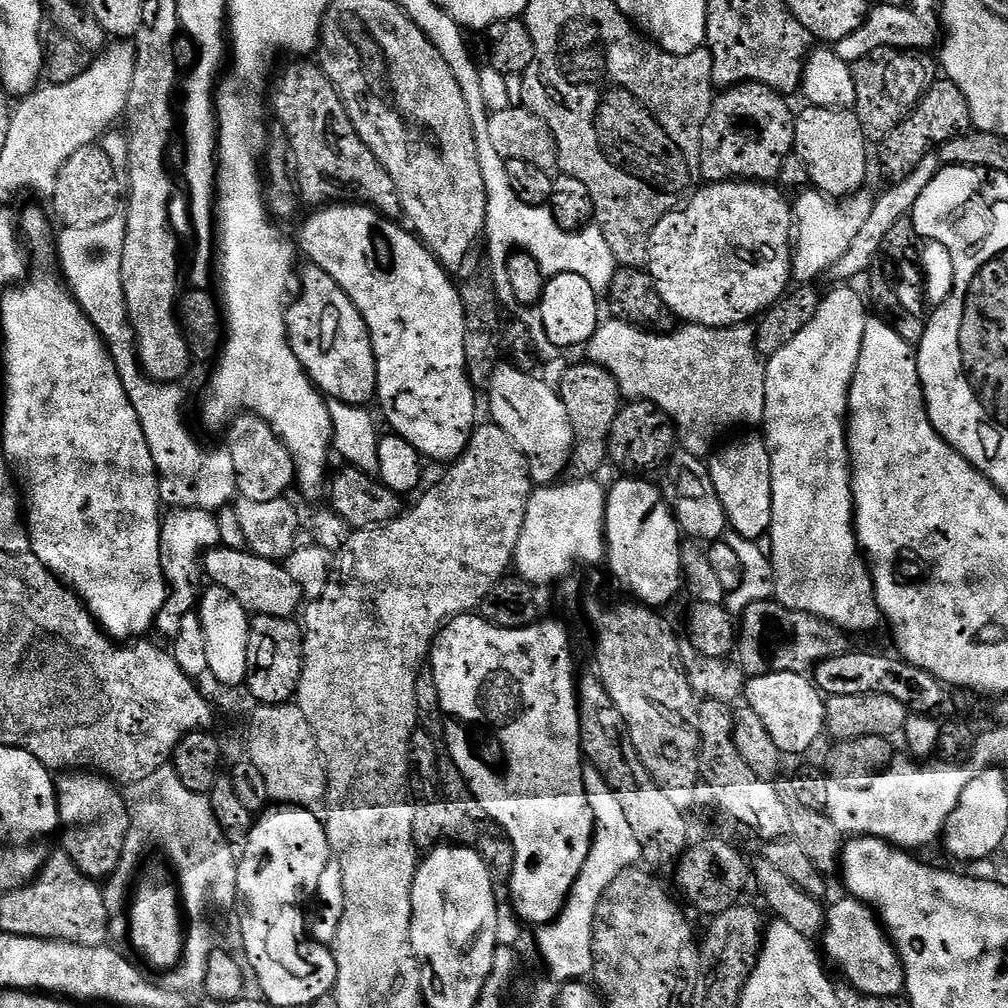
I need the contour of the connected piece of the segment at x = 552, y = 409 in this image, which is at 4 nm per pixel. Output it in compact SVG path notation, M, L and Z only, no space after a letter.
M501 362L492 371L486 385L488 391L488 412L491 423L498 425L514 442L514 446L522 455L528 457L528 468L532 471L532 483L536 486L551 486L561 479L560 476L570 468L572 459L572 446L576 435L570 426L570 414L566 414L566 406L562 406L562 398L555 387L548 388L544 380L539 380L539 375L518 370L513 364Z

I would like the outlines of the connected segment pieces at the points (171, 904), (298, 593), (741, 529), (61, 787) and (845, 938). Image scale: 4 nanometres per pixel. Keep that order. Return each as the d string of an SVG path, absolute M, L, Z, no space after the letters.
M152 864L146 868L139 873L130 896L130 907L126 912L128 917L126 940L127 943L132 943L133 950L150 965L172 970L177 967L184 955L186 924L184 920L180 921L181 893L171 871L168 873L160 864Z
M221 546L205 552L202 557L203 575L207 579L209 576L212 579L209 581L215 587L230 590L230 594L234 594L234 598L238 598L240 605L250 614L270 618L295 617L301 611L306 597L298 582L290 578L287 567L283 563L255 556L243 547L240 548Z
M763 435L740 436L724 449L713 451L708 464L708 473L722 498L722 510L726 510L728 527L744 540L767 537L772 526L772 475L768 441Z
M88 770L61 773L55 786L61 825L61 849L87 877L107 879L121 861L125 840L131 828L127 799L107 777Z
M843 899L827 909L828 921L822 933L823 955L836 963L837 970L856 991L867 996L900 996L904 992L904 963L879 916L861 900Z

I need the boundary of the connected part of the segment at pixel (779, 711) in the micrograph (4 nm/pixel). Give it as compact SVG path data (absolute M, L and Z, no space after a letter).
M767 672L765 676L754 676L747 681L743 699L747 707L762 718L774 746L782 754L788 752L796 756L799 752L808 752L816 744L816 739L825 735L824 702L825 697L807 675L798 672Z

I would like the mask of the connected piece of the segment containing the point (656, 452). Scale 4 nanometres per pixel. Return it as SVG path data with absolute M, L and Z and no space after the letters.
M645 400L625 403L614 418L614 426L610 426L608 460L616 463L624 474L652 474L648 472L663 469L677 448L675 424L658 406Z

